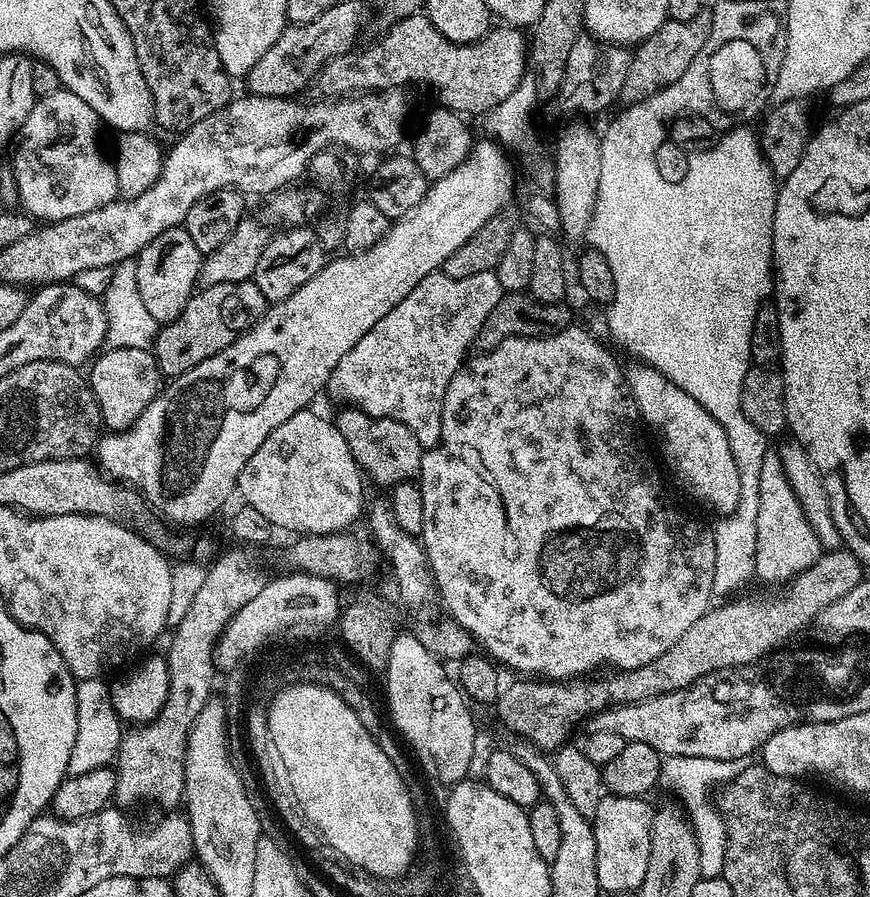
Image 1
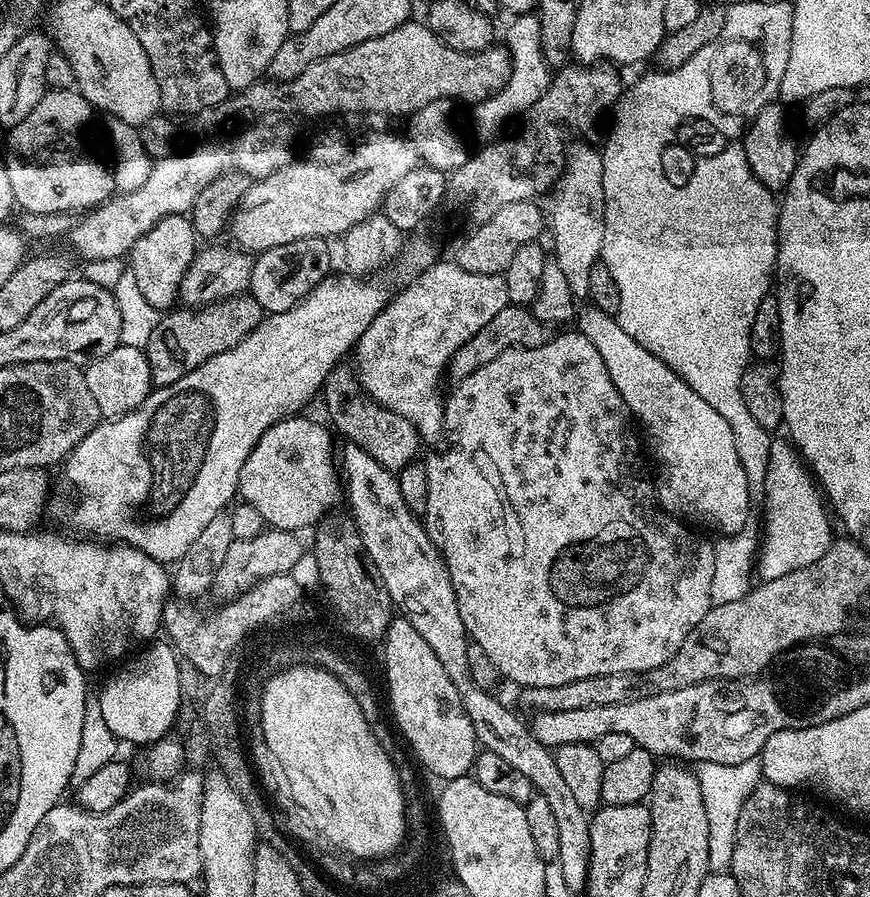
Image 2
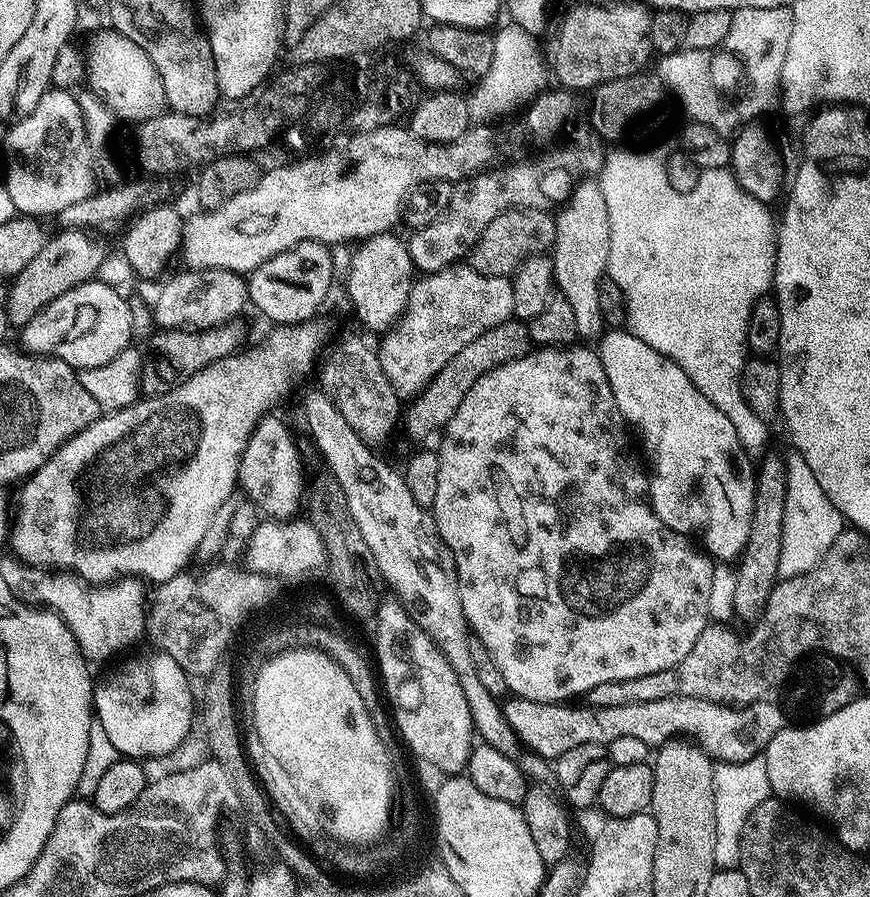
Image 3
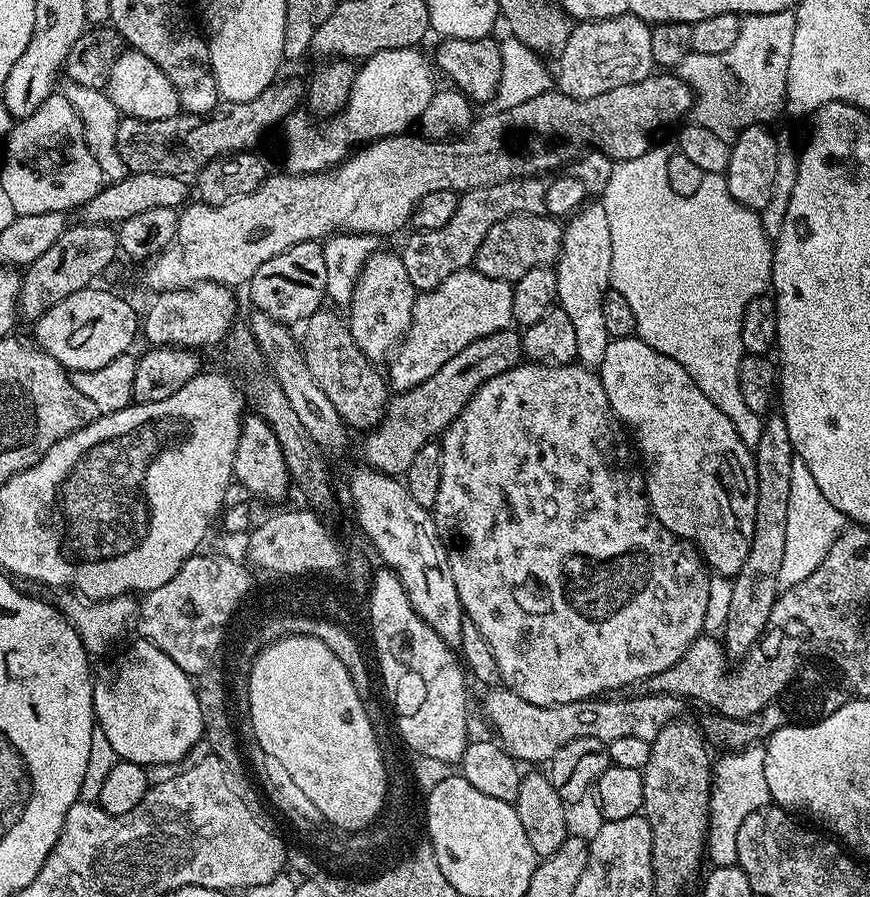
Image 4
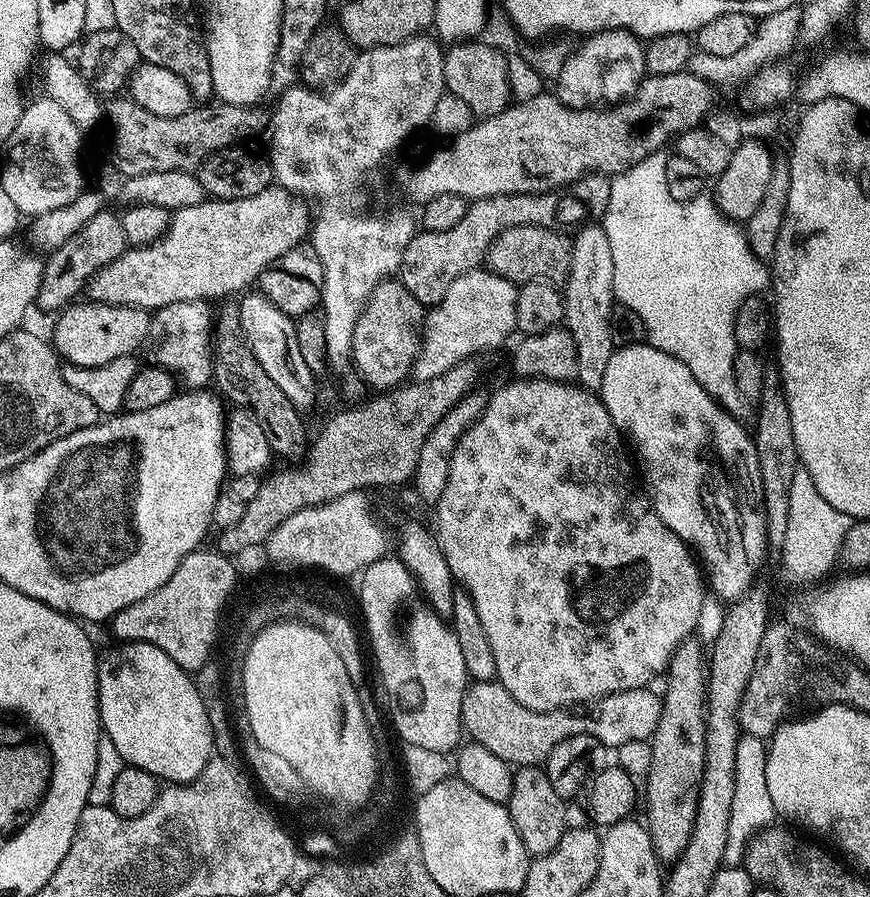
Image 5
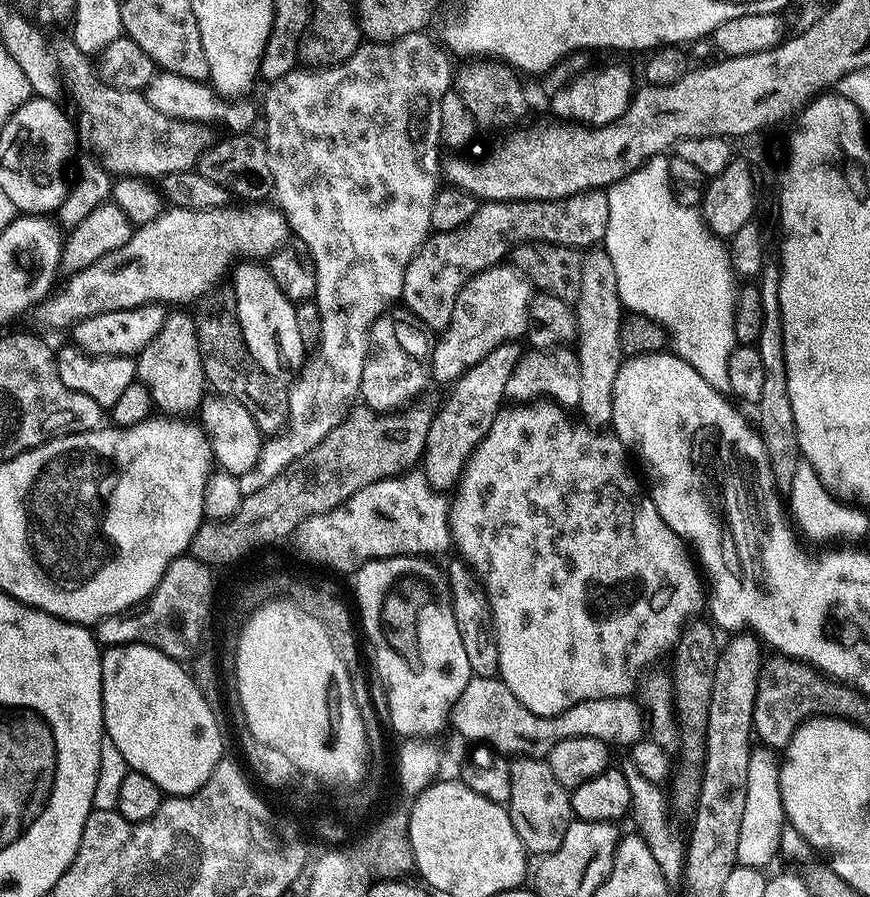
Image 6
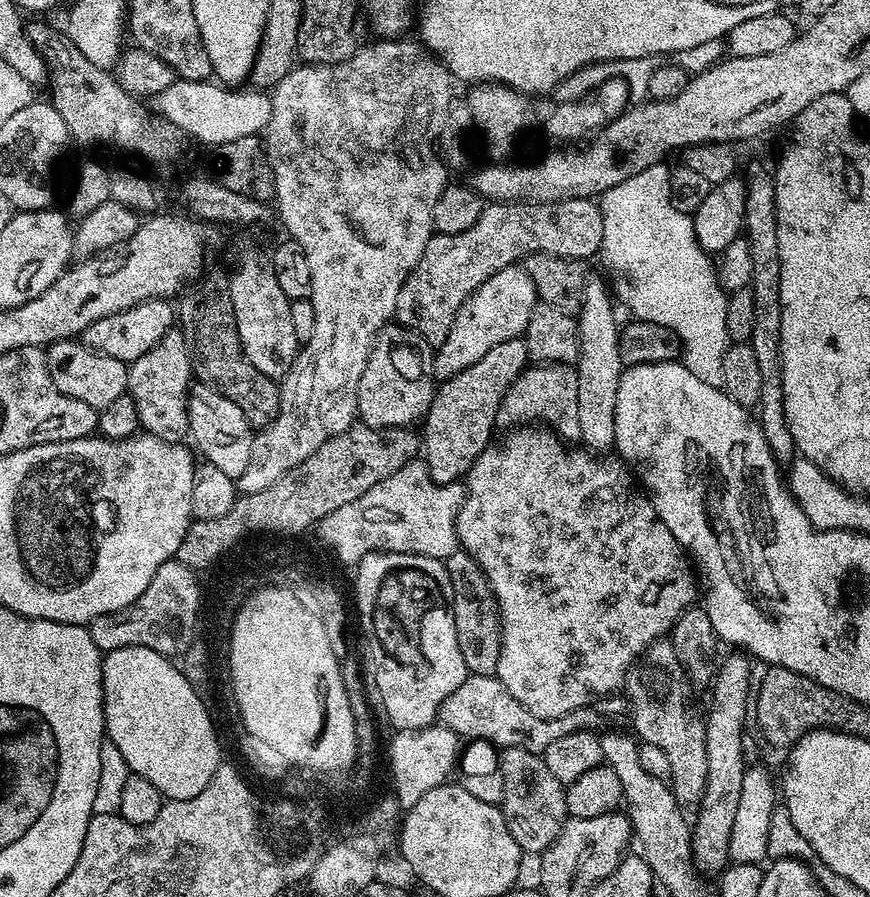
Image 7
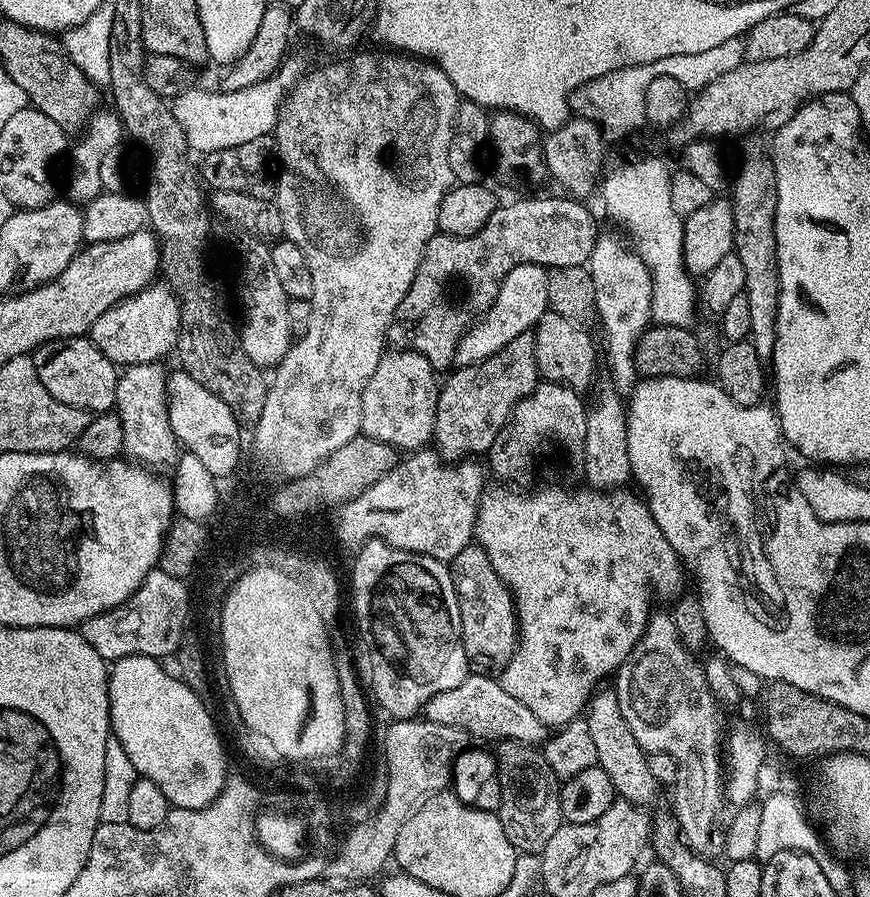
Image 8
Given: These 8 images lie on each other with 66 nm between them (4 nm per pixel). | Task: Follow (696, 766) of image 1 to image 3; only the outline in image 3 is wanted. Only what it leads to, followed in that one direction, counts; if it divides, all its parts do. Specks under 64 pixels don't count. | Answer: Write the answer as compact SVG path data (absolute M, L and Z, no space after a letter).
M761 754L740 764L717 763L712 771L715 818L715 864L717 869L737 867L742 854L742 837L748 814L769 799L771 788L766 760Z

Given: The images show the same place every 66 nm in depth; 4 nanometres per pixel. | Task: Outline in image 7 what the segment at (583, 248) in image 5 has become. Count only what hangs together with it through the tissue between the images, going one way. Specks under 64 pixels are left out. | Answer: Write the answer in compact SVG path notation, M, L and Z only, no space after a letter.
M589 278L584 283L578 327L580 358L574 367L578 373L580 440L593 453L604 454L616 442L614 402L618 402L618 382L626 365L620 357L620 328L616 324L616 308L612 305L612 296L608 293L607 286L596 278Z

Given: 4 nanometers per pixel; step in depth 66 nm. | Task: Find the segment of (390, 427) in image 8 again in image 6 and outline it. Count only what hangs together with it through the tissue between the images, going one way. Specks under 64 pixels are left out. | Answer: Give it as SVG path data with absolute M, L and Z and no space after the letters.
M393 307L391 310L387 310L381 313L380 316L377 316L376 321L373 322L371 328L368 329L368 356L365 358L364 365L362 366L362 382L360 383L360 391L358 393L359 399L363 401L367 407L374 409L375 412L386 412L389 411L390 408L388 400L404 400L400 402L408 402L415 399L417 397L415 395L423 390L424 379L427 381L430 376L430 336L428 340L427 334L429 335L429 333L417 323L412 313L405 310L403 307Z

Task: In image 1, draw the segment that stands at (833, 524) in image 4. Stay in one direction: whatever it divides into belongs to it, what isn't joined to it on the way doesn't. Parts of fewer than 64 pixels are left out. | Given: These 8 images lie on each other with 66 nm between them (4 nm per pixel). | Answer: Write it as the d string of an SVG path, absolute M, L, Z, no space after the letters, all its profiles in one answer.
M770 446L766 450L761 473L758 476L758 490L758 517L755 526L757 535L756 576L758 580L784 584L802 570L808 569L822 554L822 549L813 527L805 518L801 504L789 484L777 447Z

